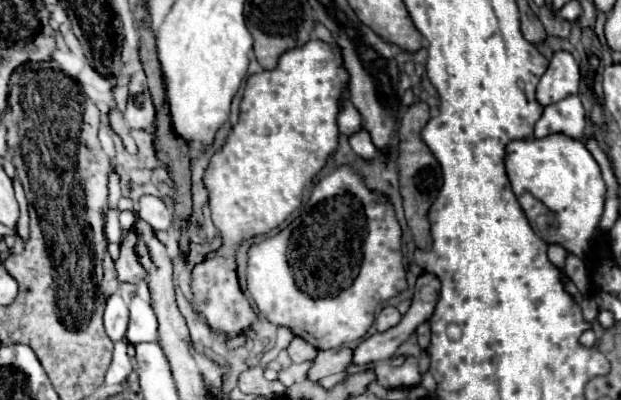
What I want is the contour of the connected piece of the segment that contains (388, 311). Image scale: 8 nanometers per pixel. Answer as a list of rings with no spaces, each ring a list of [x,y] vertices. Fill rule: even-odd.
[[[387,305],[387,307],[379,313],[379,317],[377,317],[377,331],[387,331],[387,329],[391,329],[393,325],[397,325],[399,321],[401,321],[401,313],[397,311],[397,307]]]

